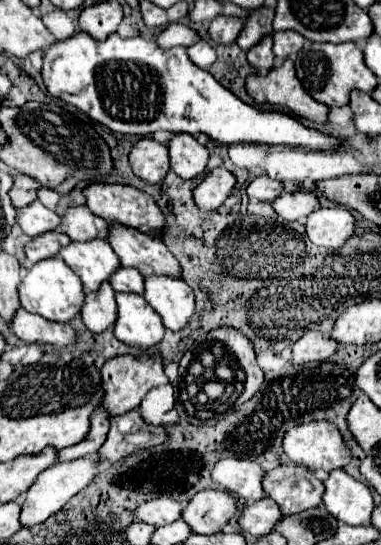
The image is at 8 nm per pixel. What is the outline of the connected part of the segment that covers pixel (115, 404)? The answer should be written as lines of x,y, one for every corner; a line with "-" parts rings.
127,355
127,357
115,357
103,365
101,383
103,383
103,403
99,405
99,409
105,409
109,417
115,417
115,415
123,415
127,411
137,409
143,397
147,395
147,391
159,385
167,385
169,379
163,371
159,355
151,357
149,361
137,361
135,357

